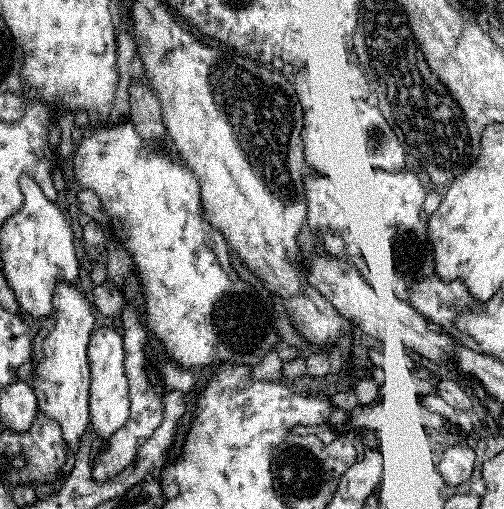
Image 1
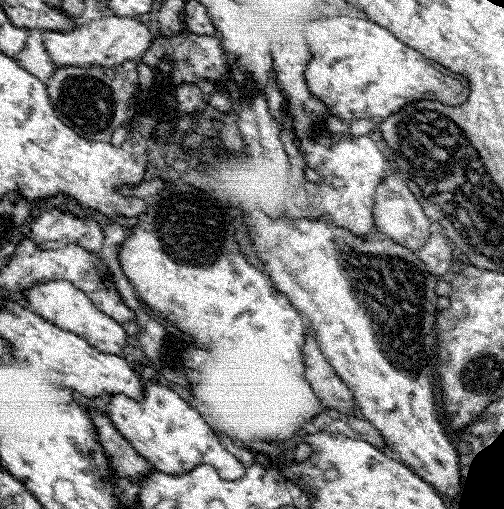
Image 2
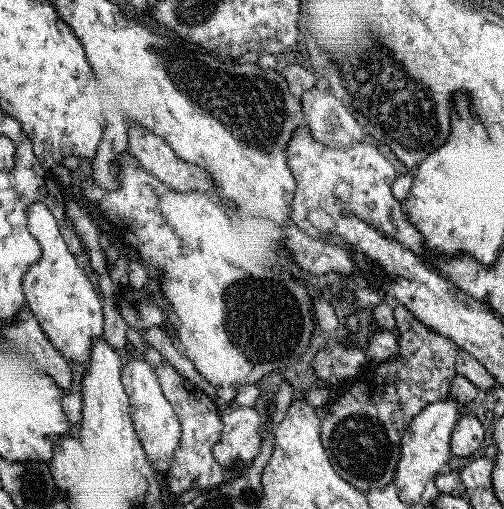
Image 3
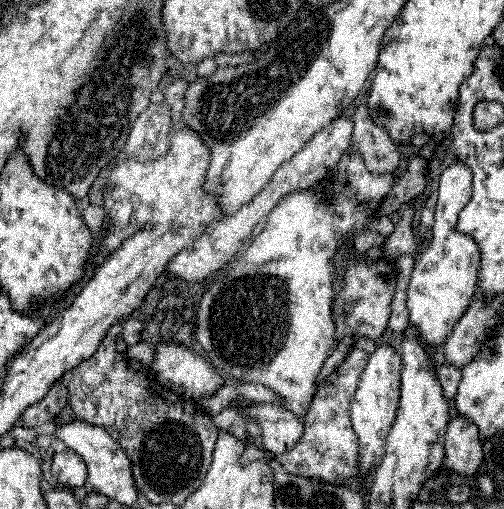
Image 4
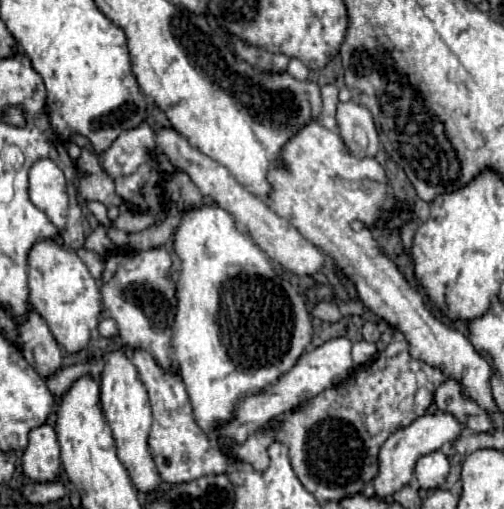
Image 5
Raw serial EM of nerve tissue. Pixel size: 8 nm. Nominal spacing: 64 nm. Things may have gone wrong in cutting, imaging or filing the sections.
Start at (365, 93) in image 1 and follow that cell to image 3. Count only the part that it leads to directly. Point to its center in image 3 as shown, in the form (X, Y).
(299, 79)

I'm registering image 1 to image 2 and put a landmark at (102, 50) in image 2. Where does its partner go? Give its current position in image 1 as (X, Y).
(357, 480)

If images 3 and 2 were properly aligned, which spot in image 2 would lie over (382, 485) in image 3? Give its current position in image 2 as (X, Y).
(60, 72)

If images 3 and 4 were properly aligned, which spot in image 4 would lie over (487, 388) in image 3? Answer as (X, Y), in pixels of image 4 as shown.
(39, 422)

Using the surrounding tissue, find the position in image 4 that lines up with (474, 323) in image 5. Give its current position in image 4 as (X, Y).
(29, 323)

